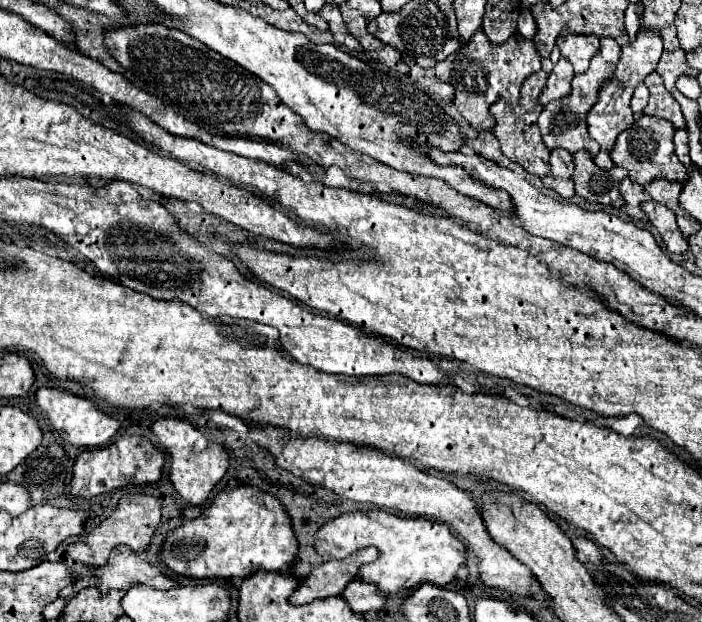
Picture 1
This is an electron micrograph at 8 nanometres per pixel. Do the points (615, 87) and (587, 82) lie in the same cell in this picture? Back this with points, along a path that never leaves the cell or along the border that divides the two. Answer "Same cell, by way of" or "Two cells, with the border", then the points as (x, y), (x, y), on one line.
Two cells, with the border (594, 158), (599, 154), (600, 147), (597, 141), (591, 139), (589, 135), (586, 116), (597, 100), (602, 82), (613, 76), (622, 48)

